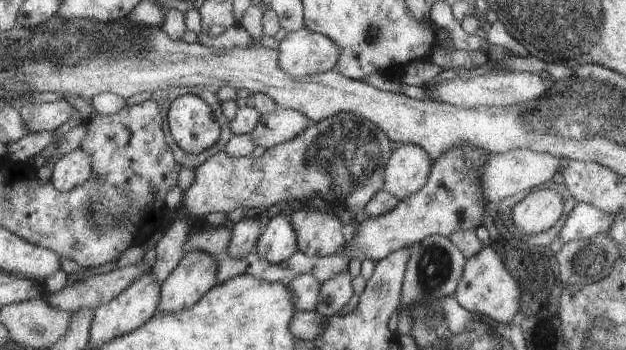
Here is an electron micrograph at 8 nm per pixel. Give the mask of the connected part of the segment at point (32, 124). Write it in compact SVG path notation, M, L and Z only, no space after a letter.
M65 99L53 103L26 103L19 113L30 133L54 132L69 119L76 117L77 110Z

